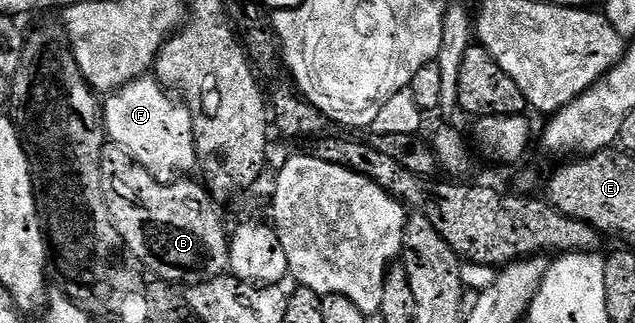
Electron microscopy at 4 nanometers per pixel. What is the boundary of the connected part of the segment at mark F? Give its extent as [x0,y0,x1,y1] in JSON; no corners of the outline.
[103,76,198,183]

